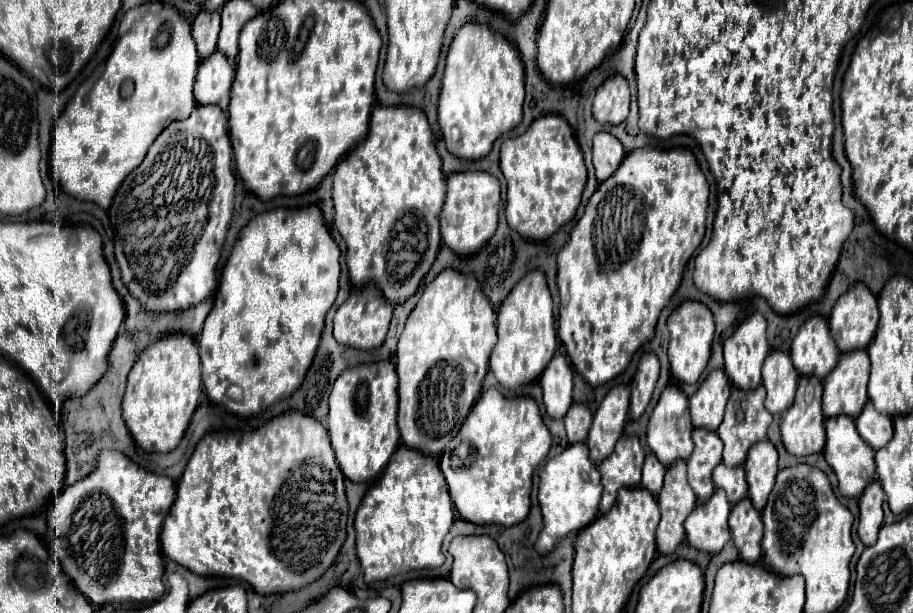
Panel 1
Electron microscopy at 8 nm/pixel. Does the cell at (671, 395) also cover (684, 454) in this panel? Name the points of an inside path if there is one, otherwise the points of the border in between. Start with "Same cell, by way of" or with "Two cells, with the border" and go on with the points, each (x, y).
Same cell, by way of (677, 444)

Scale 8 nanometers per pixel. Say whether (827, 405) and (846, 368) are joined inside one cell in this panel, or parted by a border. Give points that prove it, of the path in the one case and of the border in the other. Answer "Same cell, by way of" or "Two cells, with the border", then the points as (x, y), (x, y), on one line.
Same cell, by way of (833, 391)

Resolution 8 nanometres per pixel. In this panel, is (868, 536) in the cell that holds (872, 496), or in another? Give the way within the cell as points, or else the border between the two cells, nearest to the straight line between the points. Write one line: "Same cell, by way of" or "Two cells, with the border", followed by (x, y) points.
Same cell, by way of (868, 517)

